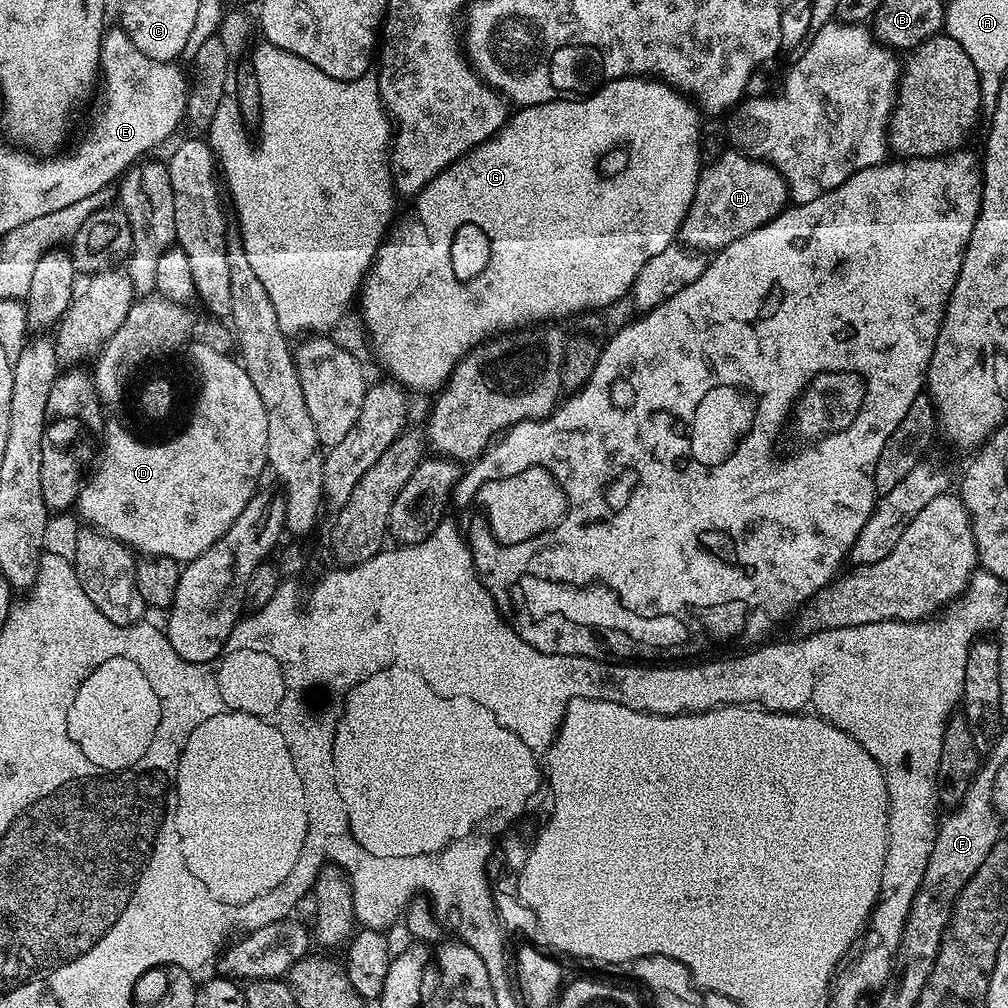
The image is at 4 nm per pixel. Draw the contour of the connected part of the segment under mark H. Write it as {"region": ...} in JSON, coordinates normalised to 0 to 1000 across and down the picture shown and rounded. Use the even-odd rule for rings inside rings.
{"region":[[[721,149],[711,157],[707,163],[699,162],[694,169],[694,176],[688,188],[688,196],[685,200],[685,208],[675,225],[674,241],[680,246],[688,246],[699,252],[709,251],[711,248],[744,232],[744,228],[752,228],[760,220],[764,220],[771,212],[783,205],[784,195],[782,183],[758,159],[750,159],[746,155],[739,155],[733,149]]]}

